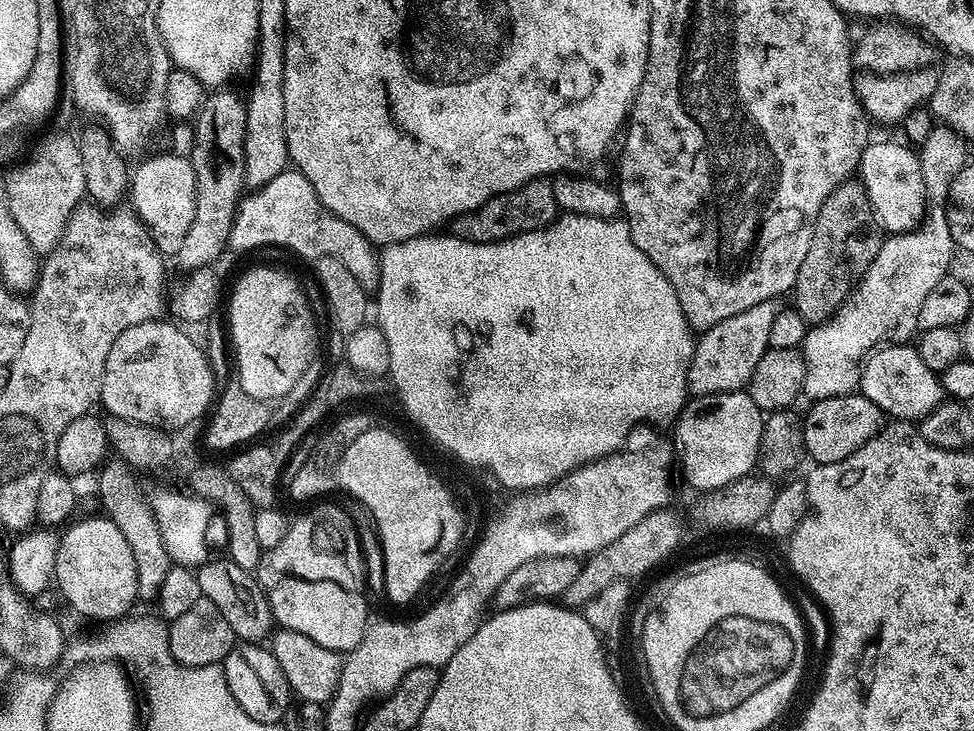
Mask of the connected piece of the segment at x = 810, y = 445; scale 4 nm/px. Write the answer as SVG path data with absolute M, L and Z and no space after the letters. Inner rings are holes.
M859 394L831 396L825 400L815 401L808 413L803 413L804 451L813 456L816 464L833 464L842 462L842 458L850 458L854 450L858 450L882 427L882 413L870 398Z

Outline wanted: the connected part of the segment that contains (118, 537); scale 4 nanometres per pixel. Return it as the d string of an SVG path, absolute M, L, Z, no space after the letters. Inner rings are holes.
M99 515L89 520L77 519L63 529L64 533L59 533L54 584L59 595L65 601L68 599L74 611L92 620L116 622L127 617L132 603L137 603L138 570L134 570L134 554L130 554L130 546L126 538L122 538L122 530L118 530L107 515Z

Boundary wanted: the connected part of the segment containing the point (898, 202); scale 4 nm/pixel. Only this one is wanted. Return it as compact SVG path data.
M892 140L869 143L861 152L858 163L858 180L868 196L872 214L877 224L888 234L917 229L928 207L920 157L907 143L899 143L895 144Z

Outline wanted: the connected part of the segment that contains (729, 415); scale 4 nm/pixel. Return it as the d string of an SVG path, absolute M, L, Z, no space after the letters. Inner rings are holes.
M744 390L689 399L674 421L674 429L676 428L674 448L678 453L679 471L680 468L684 471L684 480L692 487L690 489L697 493L714 491L715 488L725 487L736 480L747 477L753 471L751 468L757 467L760 459L764 417L765 413L761 412L754 398L750 398Z

